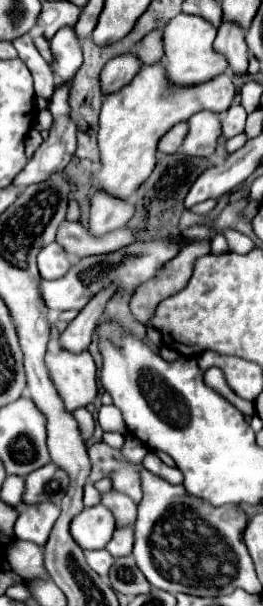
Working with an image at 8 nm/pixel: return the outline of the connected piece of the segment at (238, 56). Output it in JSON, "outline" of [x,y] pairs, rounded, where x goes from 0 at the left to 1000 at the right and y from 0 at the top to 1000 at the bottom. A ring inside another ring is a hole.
{"outline":[[[848,33],[817,63],[817,83],[840,86],[863,102],[871,112],[894,122],[932,122],[939,119],[939,73],[932,73],[932,50],[871,33]]]}

